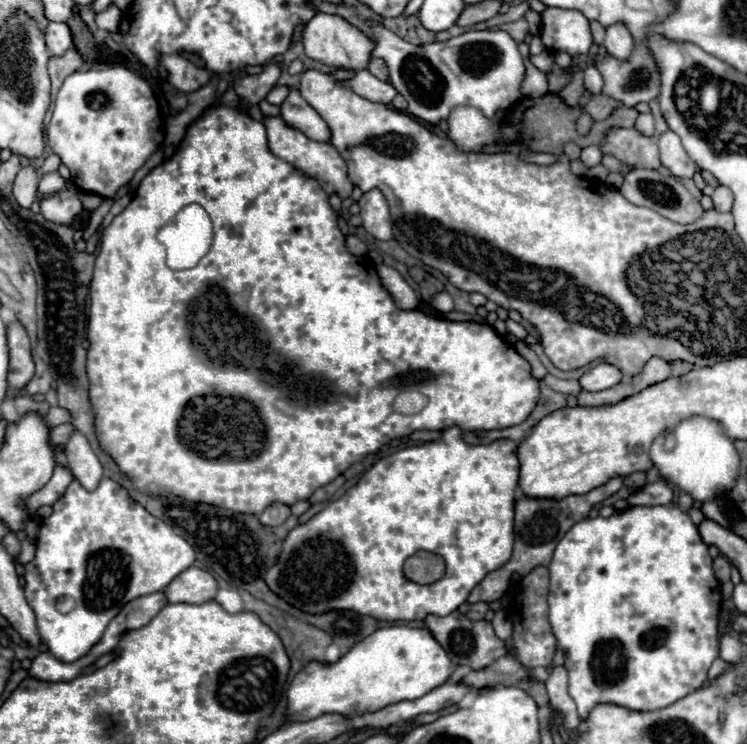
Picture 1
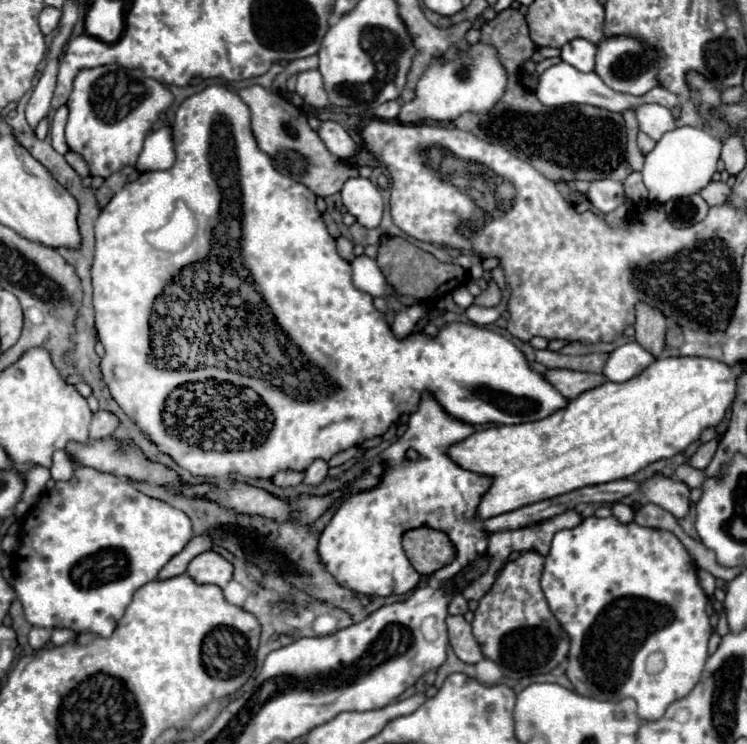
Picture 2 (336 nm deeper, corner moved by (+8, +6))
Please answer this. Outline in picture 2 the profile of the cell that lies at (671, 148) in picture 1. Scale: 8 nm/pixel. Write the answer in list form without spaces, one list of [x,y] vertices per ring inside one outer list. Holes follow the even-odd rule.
[[[644,104],[640,110],[636,110],[636,118],[640,124],[640,130],[646,132],[652,140],[660,140],[666,132],[676,128],[676,120],[672,118],[670,110],[660,104]]]

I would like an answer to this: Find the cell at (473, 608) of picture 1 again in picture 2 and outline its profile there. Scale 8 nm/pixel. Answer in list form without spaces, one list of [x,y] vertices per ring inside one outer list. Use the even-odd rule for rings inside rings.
[[[462,594],[452,596],[452,600],[450,600],[450,604],[448,604],[448,612],[450,612],[450,614],[466,614],[466,612],[468,612],[468,602],[466,602],[466,598],[464,598]]]

